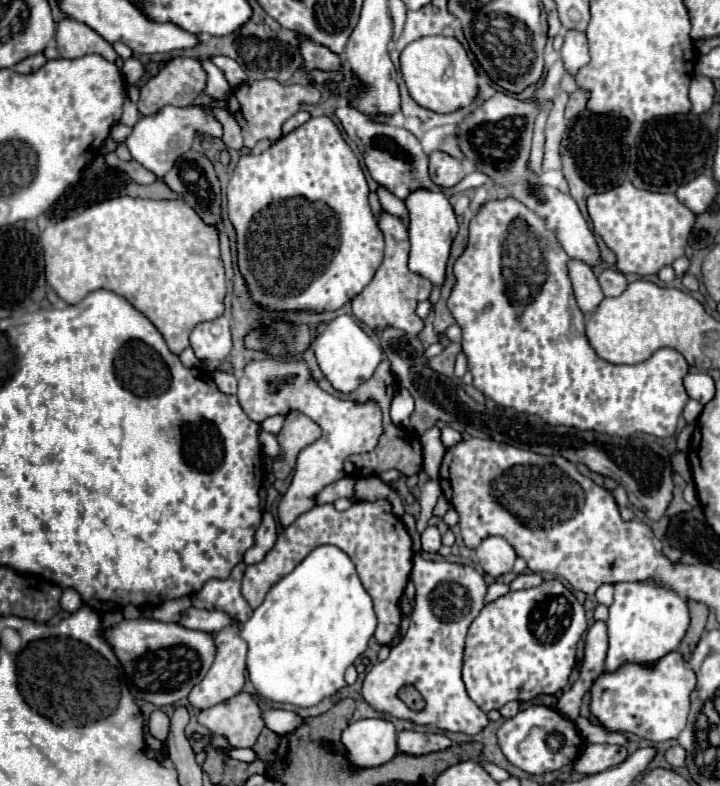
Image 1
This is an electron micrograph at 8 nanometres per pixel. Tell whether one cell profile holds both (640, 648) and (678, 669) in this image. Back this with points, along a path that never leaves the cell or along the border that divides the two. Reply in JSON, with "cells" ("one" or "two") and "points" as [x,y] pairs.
{"cells":"two","points":[[605,672],[616,673],[623,665],[629,663],[653,666],[659,659],[677,650]]}

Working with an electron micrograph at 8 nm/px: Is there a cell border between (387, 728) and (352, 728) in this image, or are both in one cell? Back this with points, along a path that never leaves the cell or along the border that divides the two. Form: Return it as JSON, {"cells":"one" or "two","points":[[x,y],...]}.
{"cells":"one","points":[[369,729]]}

